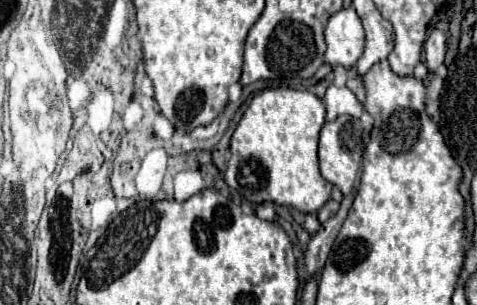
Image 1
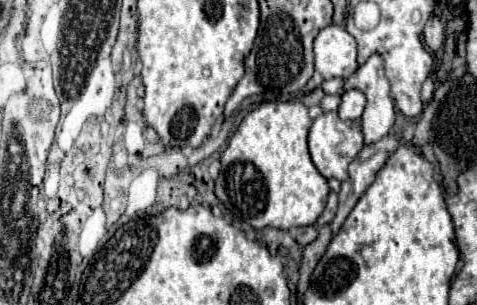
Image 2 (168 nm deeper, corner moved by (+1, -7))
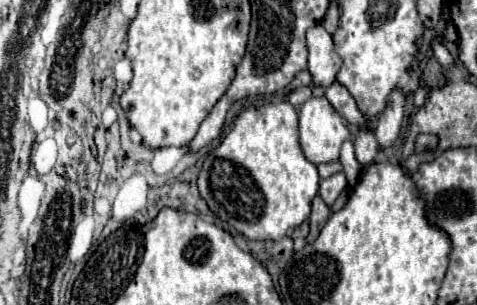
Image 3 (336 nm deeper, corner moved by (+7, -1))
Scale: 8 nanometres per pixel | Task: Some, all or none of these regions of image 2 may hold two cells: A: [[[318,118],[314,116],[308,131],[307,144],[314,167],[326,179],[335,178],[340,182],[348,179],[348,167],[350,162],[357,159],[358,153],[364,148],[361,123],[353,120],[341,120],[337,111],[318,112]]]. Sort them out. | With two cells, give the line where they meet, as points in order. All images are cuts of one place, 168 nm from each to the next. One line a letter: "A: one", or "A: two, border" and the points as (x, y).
A: one

